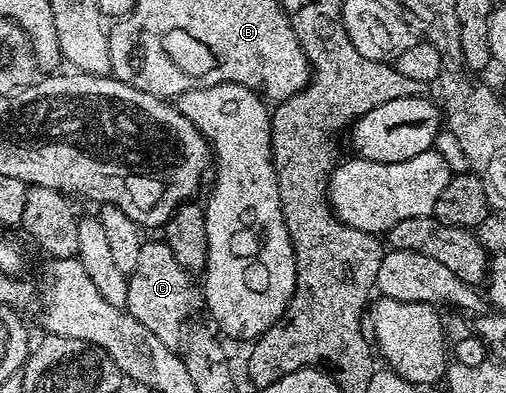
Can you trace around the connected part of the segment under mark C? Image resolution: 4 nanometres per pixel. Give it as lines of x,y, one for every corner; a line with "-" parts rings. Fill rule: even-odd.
165,240
158,242
143,241
140,258
135,270
128,275
128,292
126,293
125,309
152,336
160,339
160,344
171,348
183,345
186,321
194,310
194,294
196,298
196,282
193,282
191,271
180,268
176,264
176,256
172,256
172,248
168,248

